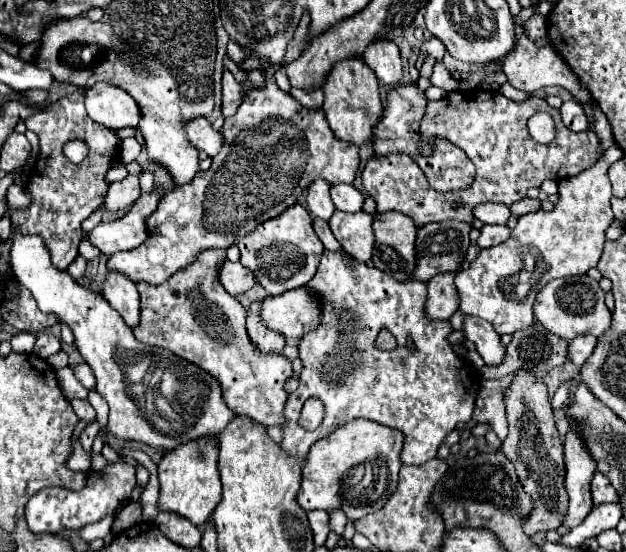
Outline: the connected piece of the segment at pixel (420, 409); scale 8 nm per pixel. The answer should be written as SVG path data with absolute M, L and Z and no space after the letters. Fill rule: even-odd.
M326 249L318 265L318 271L312 277L312 281L308 281L306 289L316 299L320 299L322 321L314 331L306 333L300 339L300 345L298 345L298 357L302 361L300 385L294 393L288 395L284 405L286 421L282 427L284 439L280 447L288 455L296 459L304 459L312 443L330 435L334 429L342 427L346 421L362 417L362 419L370 419L404 433L404 447L400 453L402 465L424 465L428 463L428 459L434 459L442 439L458 423L470 421L476 395L478 395L478 381L476 381L476 375L472 375L472 379L468 373L464 375L464 361L454 353L452 343L448 341L448 335L454 331L450 321L432 321L428 319L428 315L424 315L428 285L418 281L400 283L376 267L368 267L366 263L354 261L352 255L344 253L344 249L338 249L338 251ZM382 329L388 329L394 335L398 343L394 351L382 351L376 347L376 337ZM408 337L412 337L416 351L406 349ZM310 397L318 397L324 403L324 419L314 431L306 431L298 425L302 405Z

